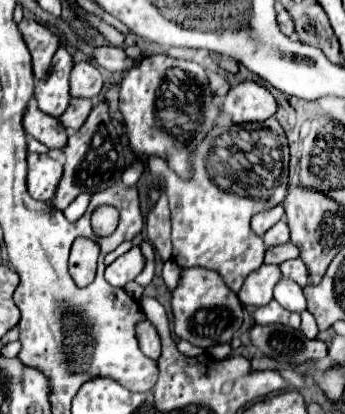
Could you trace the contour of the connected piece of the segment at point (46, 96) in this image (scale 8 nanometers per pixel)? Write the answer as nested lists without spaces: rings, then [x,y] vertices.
[[[58,48],[52,58],[52,68],[46,74],[46,80],[38,80],[34,98],[38,108],[44,114],[60,118],[70,104],[70,90],[68,90],[68,76],[70,68],[74,66],[72,56],[66,48]]]

